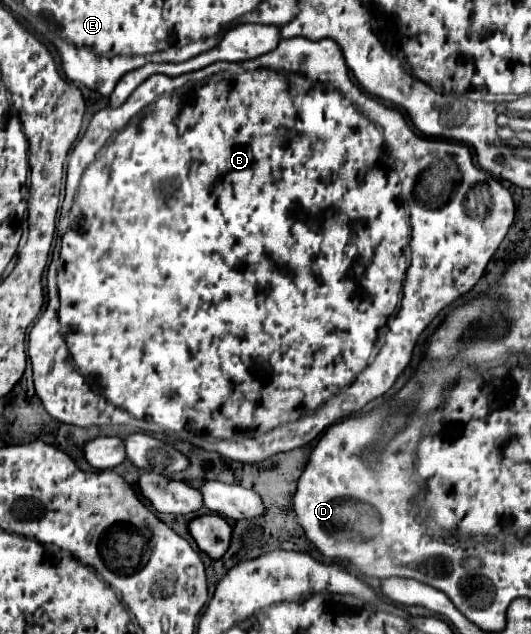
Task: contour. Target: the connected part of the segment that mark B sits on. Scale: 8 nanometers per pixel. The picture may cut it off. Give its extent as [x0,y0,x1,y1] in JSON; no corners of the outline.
[29,37,515,463]

